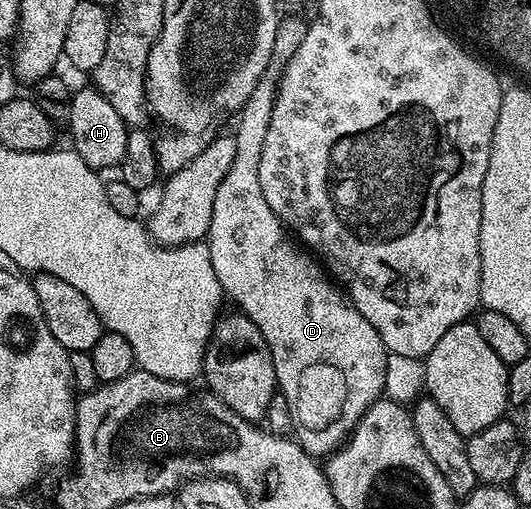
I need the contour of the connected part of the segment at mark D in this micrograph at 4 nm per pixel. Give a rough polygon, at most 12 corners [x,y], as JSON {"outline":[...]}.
{"outline":[[277,21],[206,241],[262,332],[295,441],[331,456],[390,355],[256,169],[307,31]]}

